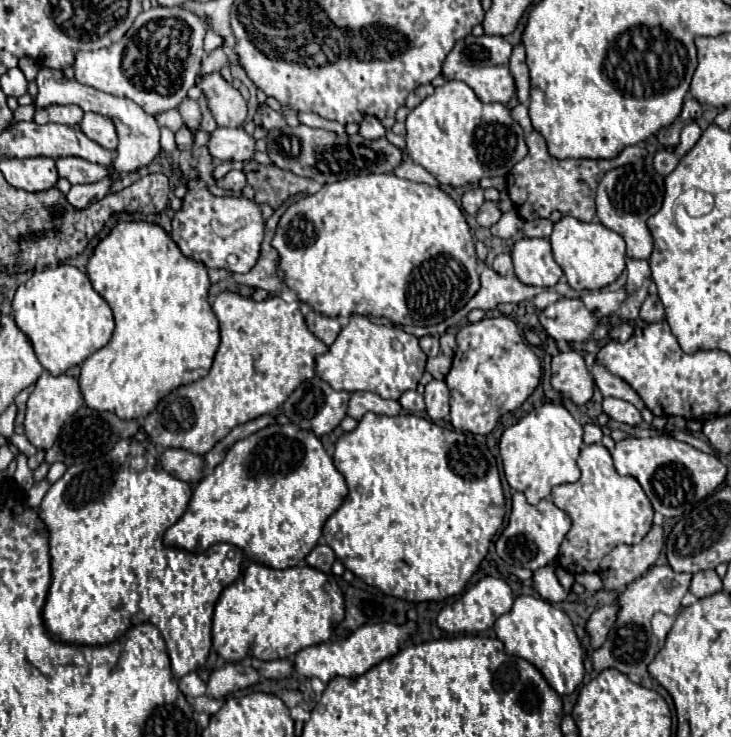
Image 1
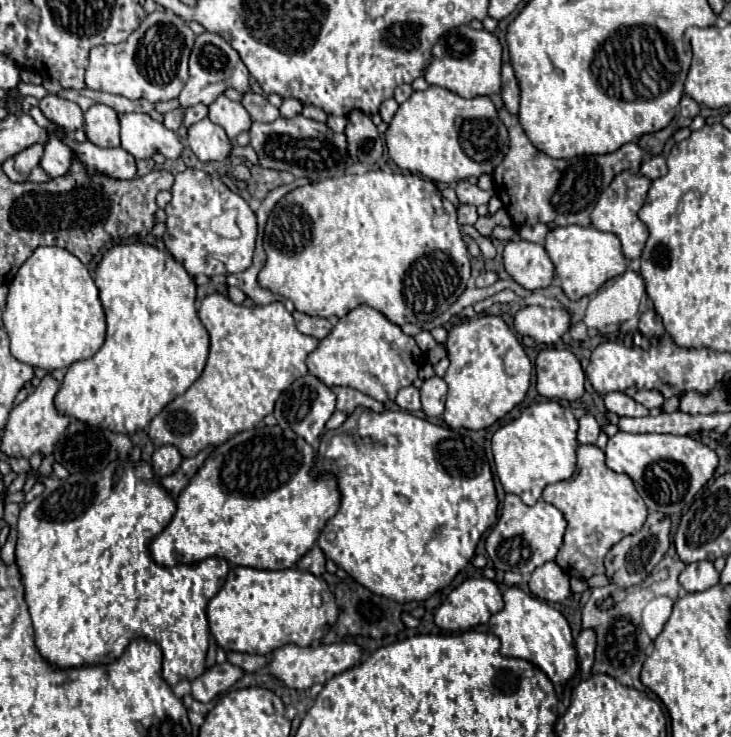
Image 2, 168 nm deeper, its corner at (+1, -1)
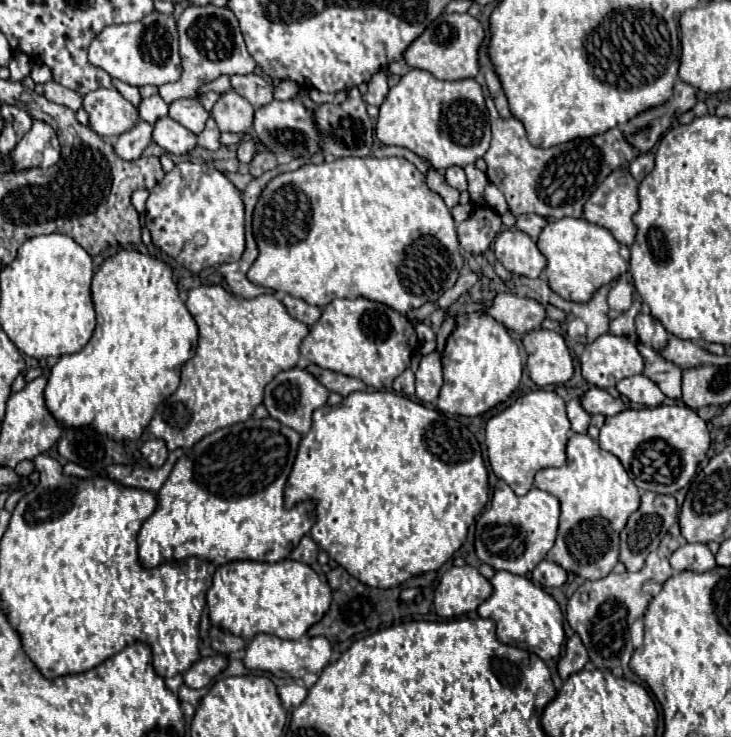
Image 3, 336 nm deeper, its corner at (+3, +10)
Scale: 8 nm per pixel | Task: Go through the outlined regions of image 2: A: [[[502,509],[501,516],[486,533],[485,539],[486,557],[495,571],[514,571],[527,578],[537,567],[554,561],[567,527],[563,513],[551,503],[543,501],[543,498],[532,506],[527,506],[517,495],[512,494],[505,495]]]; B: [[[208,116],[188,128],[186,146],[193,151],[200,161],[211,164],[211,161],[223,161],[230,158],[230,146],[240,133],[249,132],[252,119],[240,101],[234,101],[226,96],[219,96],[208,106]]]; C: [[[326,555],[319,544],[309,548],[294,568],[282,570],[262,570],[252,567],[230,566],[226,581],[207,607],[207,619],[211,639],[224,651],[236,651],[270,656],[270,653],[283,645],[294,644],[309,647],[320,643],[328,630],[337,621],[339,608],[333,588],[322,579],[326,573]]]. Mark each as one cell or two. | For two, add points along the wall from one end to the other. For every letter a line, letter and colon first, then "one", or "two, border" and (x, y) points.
A: one
B: two, border (207, 117), (216, 123), (232, 142)
C: two, border (294, 567), (308, 570), (316, 576), (321, 576)

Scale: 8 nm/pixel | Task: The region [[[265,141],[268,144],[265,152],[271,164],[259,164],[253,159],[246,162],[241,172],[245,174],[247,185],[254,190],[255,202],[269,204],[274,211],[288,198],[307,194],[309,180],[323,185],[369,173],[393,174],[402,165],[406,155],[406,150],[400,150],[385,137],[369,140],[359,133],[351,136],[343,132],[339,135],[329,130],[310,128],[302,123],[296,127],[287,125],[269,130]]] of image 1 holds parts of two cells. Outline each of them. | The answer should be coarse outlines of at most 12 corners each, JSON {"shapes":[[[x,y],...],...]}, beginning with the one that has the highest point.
{"shapes":[[[302,123],[269,130],[274,166],[321,185],[393,174],[406,150],[385,137]],[[253,159],[241,172],[255,202],[274,211],[307,194],[309,179]]]}

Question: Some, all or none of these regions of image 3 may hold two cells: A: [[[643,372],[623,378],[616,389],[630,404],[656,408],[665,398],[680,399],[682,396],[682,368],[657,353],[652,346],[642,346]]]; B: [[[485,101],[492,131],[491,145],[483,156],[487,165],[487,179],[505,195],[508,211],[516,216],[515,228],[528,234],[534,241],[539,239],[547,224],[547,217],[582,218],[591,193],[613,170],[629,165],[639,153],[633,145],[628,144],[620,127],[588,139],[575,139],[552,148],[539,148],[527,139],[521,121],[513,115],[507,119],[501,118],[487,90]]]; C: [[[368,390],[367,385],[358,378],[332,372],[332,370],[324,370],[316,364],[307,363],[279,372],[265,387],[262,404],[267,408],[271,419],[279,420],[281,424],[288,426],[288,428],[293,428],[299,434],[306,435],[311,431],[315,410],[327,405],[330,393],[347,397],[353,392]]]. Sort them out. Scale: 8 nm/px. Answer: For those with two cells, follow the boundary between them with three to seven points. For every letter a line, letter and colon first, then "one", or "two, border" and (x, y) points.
A: two, border (643, 372), (655, 384), (666, 397)
B: two, border (516, 217), (522, 213), (538, 213), (544, 218)
C: two, border (305, 365), (305, 368), (329, 393)

